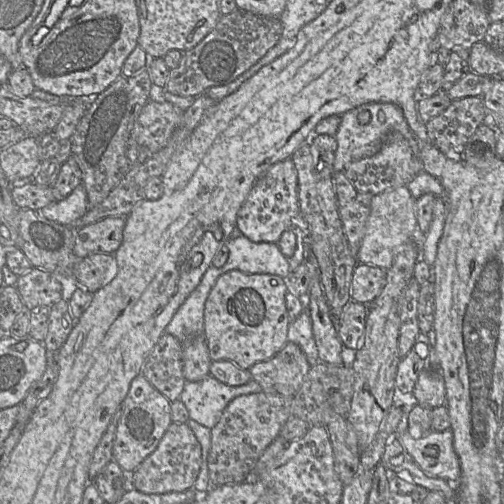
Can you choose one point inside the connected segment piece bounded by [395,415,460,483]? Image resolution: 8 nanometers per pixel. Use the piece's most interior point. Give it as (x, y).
(434, 453)

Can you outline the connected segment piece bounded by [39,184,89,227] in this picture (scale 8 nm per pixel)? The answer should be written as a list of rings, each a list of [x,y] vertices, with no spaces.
[[[83,184],[78,185],[68,196],[40,209],[45,218],[65,226],[74,226],[89,210]]]

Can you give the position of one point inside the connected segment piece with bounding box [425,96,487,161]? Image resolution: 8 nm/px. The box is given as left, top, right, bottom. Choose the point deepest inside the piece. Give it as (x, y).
(450, 131)

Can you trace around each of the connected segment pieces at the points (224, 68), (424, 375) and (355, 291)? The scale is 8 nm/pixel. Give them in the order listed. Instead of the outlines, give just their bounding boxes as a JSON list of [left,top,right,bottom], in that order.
[[164,8,283,97],[413,367,446,410],[351,263,386,305]]

